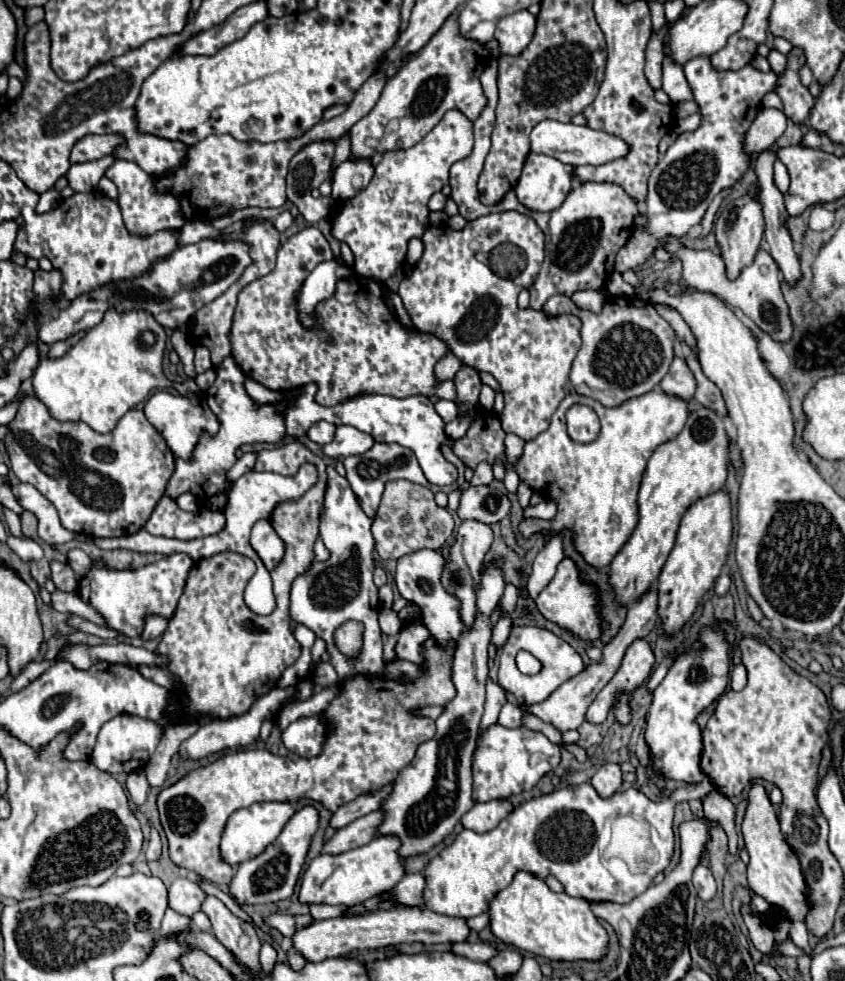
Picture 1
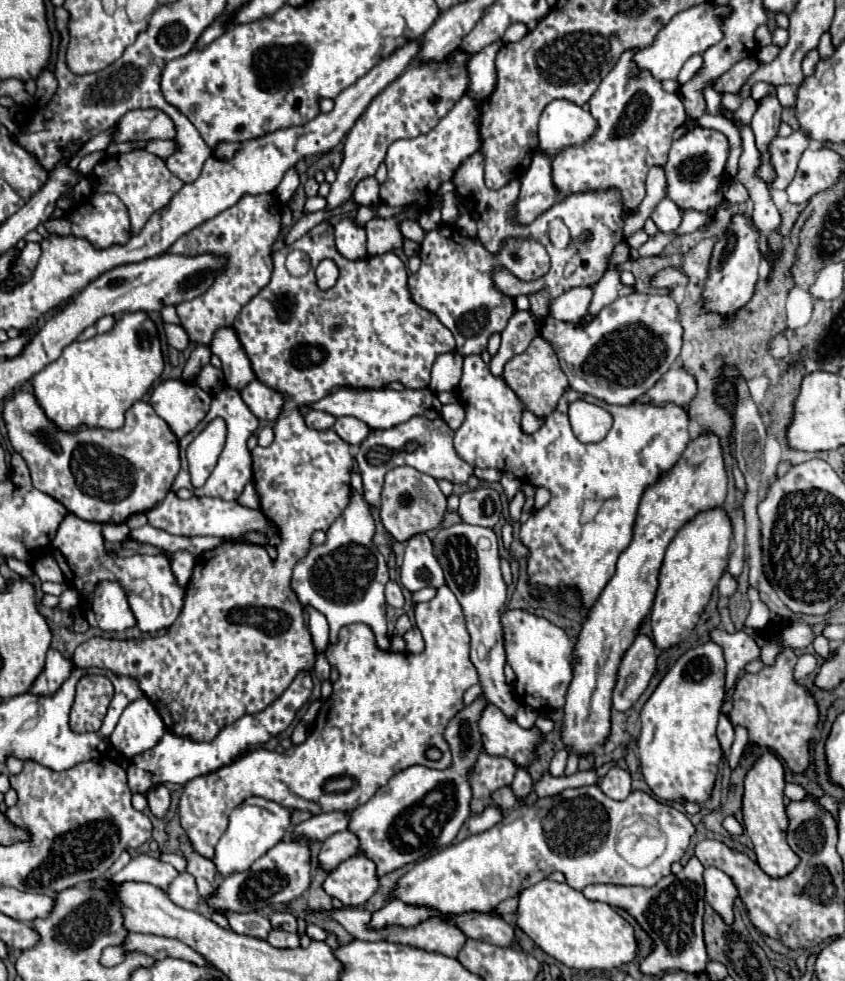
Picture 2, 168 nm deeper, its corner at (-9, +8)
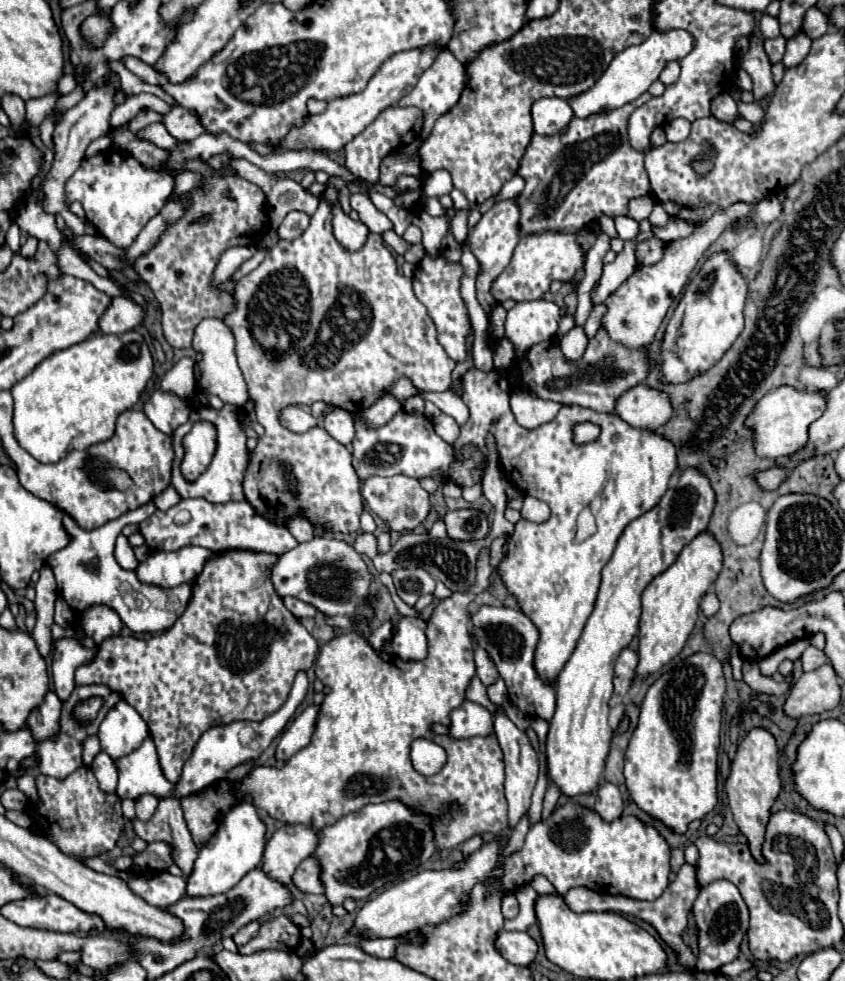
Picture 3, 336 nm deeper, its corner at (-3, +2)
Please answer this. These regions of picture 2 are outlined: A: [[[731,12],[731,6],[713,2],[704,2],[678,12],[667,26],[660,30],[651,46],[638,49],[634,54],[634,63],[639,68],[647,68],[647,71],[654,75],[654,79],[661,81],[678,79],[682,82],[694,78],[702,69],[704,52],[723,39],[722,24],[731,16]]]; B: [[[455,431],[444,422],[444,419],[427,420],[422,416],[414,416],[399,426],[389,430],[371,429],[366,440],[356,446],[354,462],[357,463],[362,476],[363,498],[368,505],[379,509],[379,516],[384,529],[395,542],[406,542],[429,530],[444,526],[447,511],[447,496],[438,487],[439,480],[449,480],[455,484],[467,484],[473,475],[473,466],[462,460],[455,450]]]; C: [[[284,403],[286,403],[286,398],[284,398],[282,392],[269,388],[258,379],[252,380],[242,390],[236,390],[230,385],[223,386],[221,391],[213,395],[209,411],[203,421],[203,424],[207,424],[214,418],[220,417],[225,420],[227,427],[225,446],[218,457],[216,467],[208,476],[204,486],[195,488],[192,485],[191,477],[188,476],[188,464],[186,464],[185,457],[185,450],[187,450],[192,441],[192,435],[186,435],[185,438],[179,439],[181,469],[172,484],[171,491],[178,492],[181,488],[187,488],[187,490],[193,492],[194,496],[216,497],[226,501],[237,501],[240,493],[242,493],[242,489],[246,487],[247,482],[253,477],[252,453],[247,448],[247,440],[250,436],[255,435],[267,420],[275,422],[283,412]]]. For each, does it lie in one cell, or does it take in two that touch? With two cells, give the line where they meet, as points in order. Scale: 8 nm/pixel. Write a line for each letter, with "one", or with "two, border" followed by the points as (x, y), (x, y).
A: two, border (702, 55), (695, 53), (680, 68), (677, 78)
B: two, border (437, 481), (431, 475), (409, 465), (392, 467), (384, 476), (379, 508)
C: two, border (239, 390), (243, 402), (263, 422)

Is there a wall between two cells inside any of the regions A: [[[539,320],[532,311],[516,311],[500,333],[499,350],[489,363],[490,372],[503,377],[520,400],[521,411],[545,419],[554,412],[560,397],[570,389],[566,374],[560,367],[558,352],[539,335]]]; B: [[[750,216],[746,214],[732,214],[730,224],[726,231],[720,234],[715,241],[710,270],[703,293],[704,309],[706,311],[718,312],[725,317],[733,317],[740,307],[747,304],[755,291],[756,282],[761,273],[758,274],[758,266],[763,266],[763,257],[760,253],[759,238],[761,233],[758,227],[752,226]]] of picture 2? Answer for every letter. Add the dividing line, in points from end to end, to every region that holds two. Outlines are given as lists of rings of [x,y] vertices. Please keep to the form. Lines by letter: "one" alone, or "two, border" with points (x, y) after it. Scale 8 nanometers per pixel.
A: two, border (538, 335), (529, 342), (524, 350), (513, 355), (503, 365), (503, 376)
B: one

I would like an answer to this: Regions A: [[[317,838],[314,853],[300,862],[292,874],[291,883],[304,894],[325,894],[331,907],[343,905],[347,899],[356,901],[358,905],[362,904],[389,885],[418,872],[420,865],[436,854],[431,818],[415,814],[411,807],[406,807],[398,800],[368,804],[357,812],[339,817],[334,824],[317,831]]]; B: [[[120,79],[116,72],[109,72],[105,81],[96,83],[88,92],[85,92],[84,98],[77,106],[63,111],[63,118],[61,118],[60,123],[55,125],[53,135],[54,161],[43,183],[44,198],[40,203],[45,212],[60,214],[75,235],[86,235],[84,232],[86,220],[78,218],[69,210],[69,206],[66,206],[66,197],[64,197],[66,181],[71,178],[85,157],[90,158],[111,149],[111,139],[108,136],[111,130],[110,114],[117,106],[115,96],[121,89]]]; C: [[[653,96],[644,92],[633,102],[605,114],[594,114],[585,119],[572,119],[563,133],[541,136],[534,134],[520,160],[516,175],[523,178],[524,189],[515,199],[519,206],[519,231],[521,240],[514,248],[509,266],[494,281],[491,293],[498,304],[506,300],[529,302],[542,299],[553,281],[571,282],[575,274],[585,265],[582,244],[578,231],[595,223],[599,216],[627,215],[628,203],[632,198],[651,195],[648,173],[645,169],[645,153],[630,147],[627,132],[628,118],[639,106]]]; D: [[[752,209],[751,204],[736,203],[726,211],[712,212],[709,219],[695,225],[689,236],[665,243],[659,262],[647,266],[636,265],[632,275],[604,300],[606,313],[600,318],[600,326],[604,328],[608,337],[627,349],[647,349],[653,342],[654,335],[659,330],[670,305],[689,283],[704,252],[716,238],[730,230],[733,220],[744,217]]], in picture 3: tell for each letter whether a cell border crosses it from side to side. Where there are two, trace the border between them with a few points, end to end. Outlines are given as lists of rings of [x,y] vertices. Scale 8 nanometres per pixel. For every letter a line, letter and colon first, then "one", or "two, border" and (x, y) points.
A: two, border (311, 857), (319, 865), (319, 881), (324, 893)
B: two, border (107, 135), (104, 134), (94, 139), (85, 148), (85, 156)
C: two, border (577, 232), (545, 230), (539, 234), (524, 234), (522, 236)
D: one

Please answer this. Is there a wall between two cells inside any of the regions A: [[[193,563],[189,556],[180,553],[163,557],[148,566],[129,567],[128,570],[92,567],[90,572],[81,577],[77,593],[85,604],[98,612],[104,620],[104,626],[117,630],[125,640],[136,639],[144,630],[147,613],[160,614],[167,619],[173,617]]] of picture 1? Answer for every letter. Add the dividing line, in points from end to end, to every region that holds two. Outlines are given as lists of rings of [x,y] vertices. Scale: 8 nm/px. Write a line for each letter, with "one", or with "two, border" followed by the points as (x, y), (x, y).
A: one

